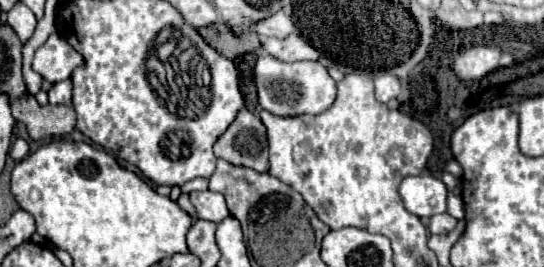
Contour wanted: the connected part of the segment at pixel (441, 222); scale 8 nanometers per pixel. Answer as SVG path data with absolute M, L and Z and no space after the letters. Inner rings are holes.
M448 212L436 214L430 218L430 232L432 234L448 234L456 228L456 224L458 224L458 220L454 216L450 216Z

